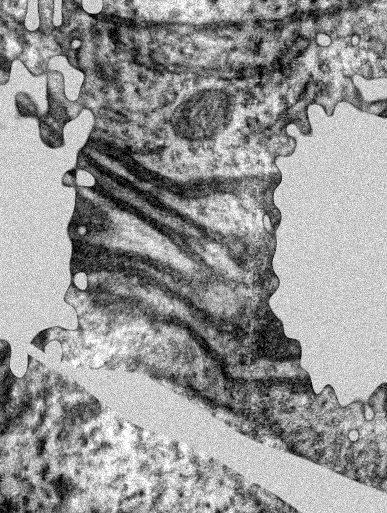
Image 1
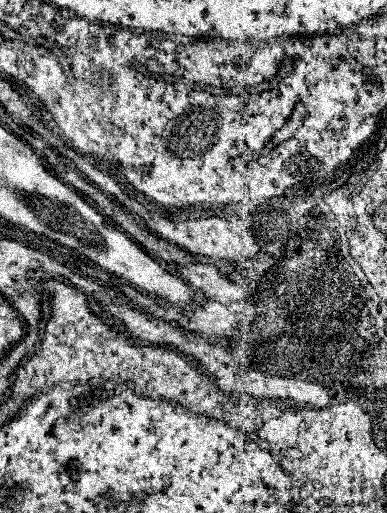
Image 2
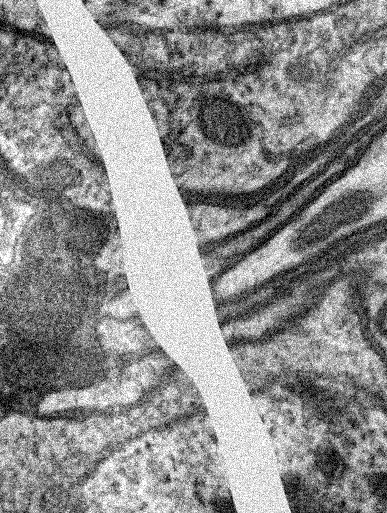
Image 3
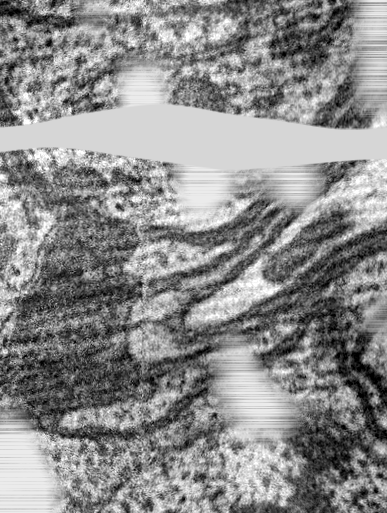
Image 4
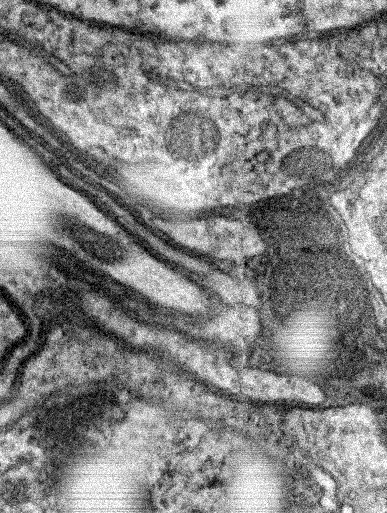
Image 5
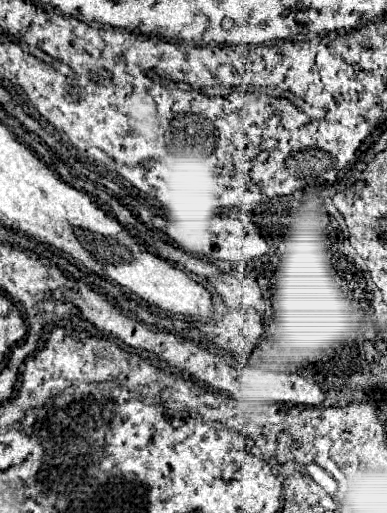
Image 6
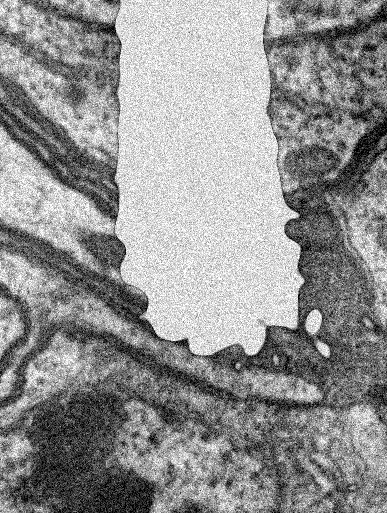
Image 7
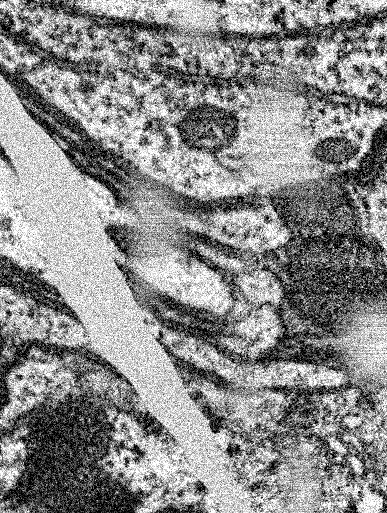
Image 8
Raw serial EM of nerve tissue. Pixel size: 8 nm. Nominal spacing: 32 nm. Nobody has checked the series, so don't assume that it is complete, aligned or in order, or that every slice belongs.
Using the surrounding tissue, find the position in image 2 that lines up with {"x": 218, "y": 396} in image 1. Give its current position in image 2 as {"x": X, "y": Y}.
{"x": 210, "y": 410}

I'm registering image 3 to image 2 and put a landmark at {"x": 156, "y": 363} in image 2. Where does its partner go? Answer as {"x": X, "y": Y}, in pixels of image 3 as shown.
{"x": 243, "y": 357}

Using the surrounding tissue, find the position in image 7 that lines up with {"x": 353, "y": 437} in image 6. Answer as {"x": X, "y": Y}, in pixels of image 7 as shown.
{"x": 353, "y": 437}

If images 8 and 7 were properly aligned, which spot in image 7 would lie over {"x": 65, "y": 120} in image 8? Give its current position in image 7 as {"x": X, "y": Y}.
{"x": 51, "y": 128}

